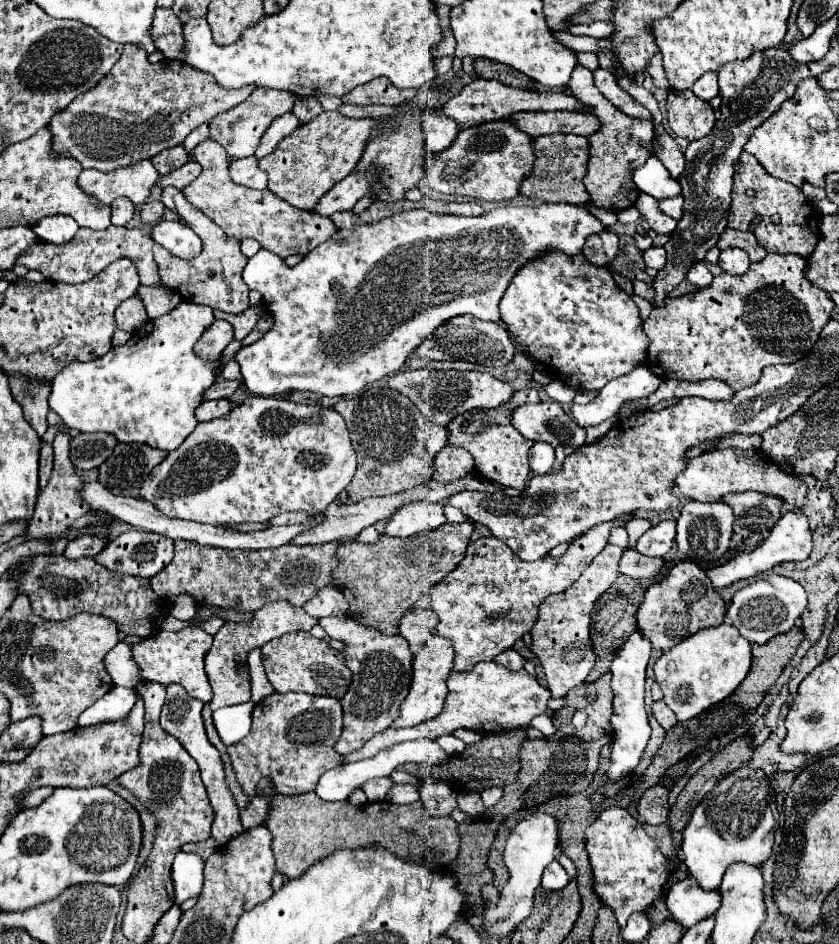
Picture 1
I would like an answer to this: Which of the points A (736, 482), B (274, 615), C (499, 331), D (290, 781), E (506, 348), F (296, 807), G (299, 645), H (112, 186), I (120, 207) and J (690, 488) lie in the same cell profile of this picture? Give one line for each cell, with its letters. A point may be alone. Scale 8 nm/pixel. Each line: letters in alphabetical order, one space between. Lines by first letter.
A J
B
C E
D
F
G
H
I

